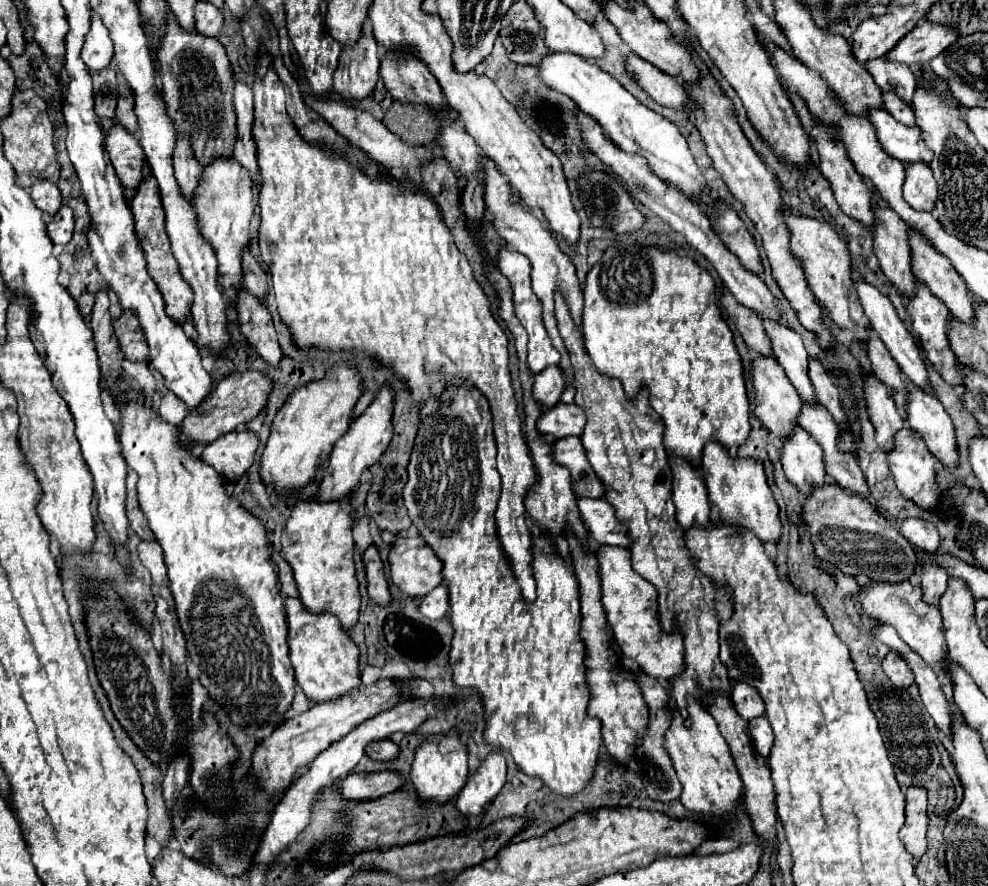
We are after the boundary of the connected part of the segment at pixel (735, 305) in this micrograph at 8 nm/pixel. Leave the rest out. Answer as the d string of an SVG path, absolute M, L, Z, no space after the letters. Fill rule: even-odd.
M723 290L721 304L723 304L723 308L727 310L729 318L733 320L733 324L737 326L737 330L741 332L745 344L747 344L755 354L759 354L759 356L763 356L763 358L773 356L773 352L771 352L771 342L767 340L767 336L765 336L765 332L763 332L763 322L759 320L759 316L757 316L753 310L741 306L741 304L735 300L735 296L731 296L729 290Z

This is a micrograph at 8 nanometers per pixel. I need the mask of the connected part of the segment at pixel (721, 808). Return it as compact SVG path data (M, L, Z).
M687 700L687 702L689 702L687 708L689 708L691 724L685 726L675 704L669 702L673 720L665 732L665 750L669 752L673 768L683 784L683 792L681 792L679 800L683 802L683 806L687 810L697 812L697 814L711 814L711 816L731 814L739 794L743 792L743 784L741 784L739 772L735 768L733 756L729 752L725 738L721 736L713 716L709 712L703 712L703 708L699 708L699 704L695 704L695 700Z

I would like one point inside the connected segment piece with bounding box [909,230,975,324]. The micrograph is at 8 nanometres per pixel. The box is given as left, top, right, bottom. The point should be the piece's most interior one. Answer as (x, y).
(933, 269)

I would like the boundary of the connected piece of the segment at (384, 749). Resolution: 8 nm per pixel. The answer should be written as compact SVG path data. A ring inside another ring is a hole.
M389 738L387 740L377 740L377 742L371 742L367 748L365 748L365 754L371 756L373 760L393 760L397 754L399 754L399 746L393 744Z

